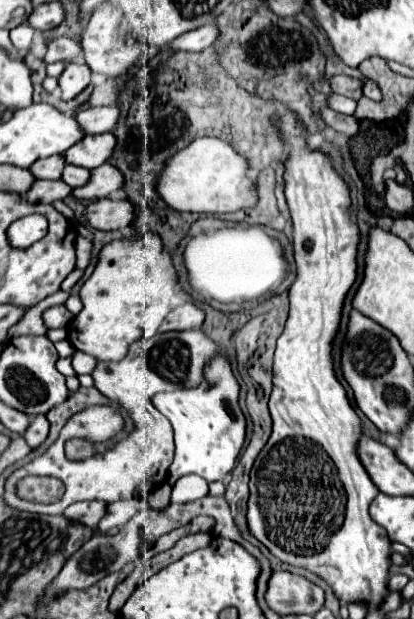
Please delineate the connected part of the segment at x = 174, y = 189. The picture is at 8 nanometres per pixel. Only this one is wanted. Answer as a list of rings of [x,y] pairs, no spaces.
[[[197,138],[179,150],[163,168],[157,184],[161,198],[179,212],[199,214],[227,214],[257,206],[259,194],[255,180],[247,182],[249,160],[239,154],[229,142],[219,138]]]

